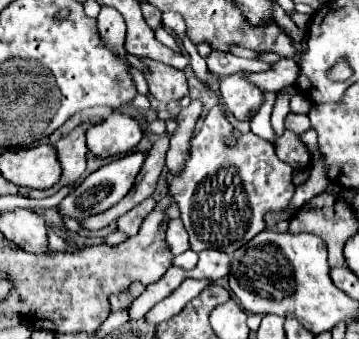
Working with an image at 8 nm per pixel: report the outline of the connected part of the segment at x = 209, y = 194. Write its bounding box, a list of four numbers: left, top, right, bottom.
[166,106,294,256]

